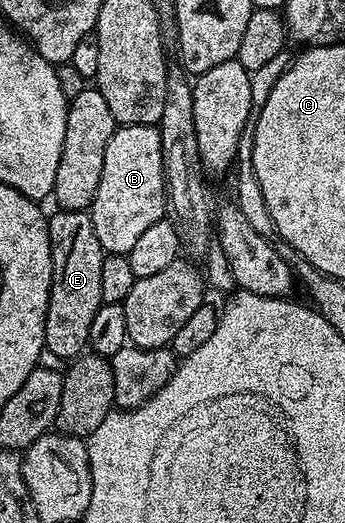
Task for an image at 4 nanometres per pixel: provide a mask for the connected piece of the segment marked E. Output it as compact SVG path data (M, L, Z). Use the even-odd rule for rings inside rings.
M59 210L56 213L55 217L52 215L47 221L53 270L51 271L49 306L45 314L45 347L62 358L64 362L71 362L84 355L88 347L89 326L93 326L93 314L97 314L99 307L104 304L101 294L101 262L105 253L101 242L97 242L90 211L64 212Z

